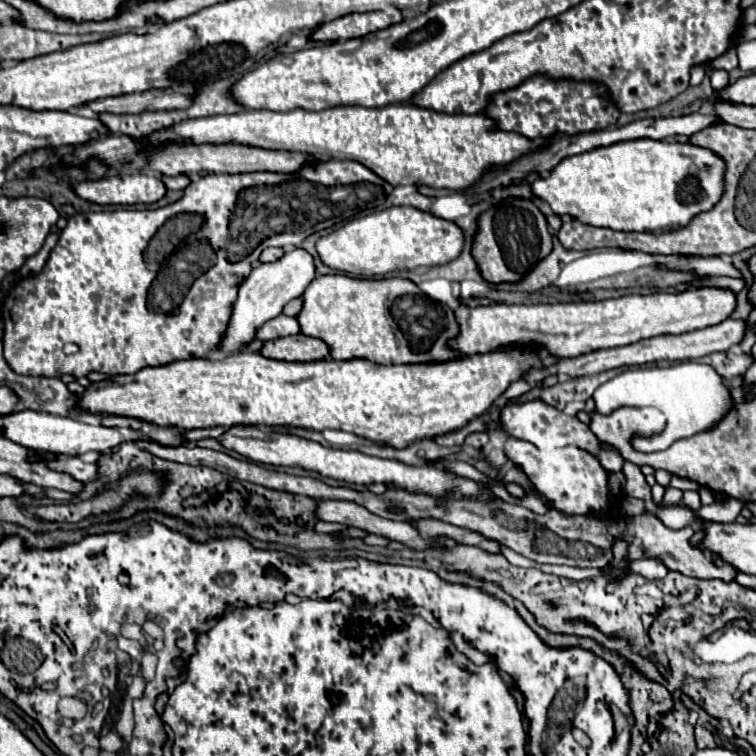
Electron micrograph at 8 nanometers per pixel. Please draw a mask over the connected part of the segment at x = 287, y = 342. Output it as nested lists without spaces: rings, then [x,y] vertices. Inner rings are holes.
[[[304,334],[296,336],[286,336],[286,338],[276,338],[264,342],[262,356],[274,358],[274,360],[288,360],[288,362],[312,362],[312,360],[322,360],[328,358],[328,346],[318,340],[310,338]]]

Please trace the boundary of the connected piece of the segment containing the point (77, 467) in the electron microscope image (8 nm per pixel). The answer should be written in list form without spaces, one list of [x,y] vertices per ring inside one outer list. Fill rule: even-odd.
[[[60,456],[58,460],[54,458],[54,470],[68,472],[76,480],[82,480],[82,482],[92,482],[92,480],[98,478],[98,464],[96,464],[96,460],[92,464],[88,464],[88,462],[80,460],[78,456],[74,456],[74,458]]]

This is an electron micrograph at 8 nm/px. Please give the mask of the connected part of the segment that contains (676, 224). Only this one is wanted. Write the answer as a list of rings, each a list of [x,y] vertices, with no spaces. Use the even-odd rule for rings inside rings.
[[[642,138],[564,158],[546,178],[532,184],[532,194],[544,200],[554,214],[568,214],[590,226],[662,232],[686,226],[694,214],[706,212],[718,202],[724,168],[722,158],[706,148]]]

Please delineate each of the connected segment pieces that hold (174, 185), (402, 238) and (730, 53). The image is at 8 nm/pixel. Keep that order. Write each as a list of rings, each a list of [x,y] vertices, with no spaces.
[[[178,174],[178,176],[162,176],[162,182],[166,184],[168,190],[184,190],[190,184],[190,178],[186,174]]]
[[[394,206],[355,217],[316,240],[316,252],[322,264],[358,278],[384,276],[388,272],[414,270],[418,266],[440,266],[454,260],[462,246],[462,230],[456,224],[408,206]]]
[[[730,48],[730,50],[726,50],[726,54],[722,54],[722,56],[714,58],[714,60],[710,60],[710,62],[708,62],[708,66],[710,66],[710,68],[714,68],[714,70],[726,70],[726,72],[730,72],[732,68],[736,68],[736,66],[738,66],[736,48]]]

